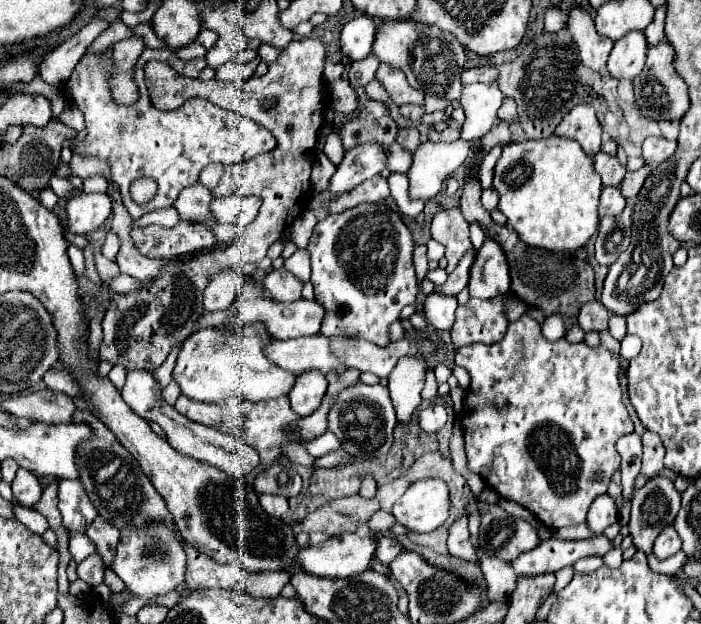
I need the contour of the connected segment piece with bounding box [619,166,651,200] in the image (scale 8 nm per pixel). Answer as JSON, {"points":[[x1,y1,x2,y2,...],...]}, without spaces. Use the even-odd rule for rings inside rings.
{"points":[[643,166,643,168,635,170,635,172,627,172,625,178,623,178,623,182,621,182,621,186,619,186,621,192,623,192,623,196,633,200,639,194,639,190,643,188,649,172,651,172,651,168,647,168,647,166]]}

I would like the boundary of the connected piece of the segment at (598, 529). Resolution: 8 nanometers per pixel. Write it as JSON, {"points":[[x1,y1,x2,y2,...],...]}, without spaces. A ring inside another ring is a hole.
{"points":[[601,494,593,500,589,514,587,514,587,526,595,532,601,534,607,526,617,522,617,506,615,500,607,494]]}

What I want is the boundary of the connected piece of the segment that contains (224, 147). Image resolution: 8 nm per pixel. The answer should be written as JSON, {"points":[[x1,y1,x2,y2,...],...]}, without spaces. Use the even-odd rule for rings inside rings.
{"points":[[147,48,133,70,133,80,137,84,139,98,135,104,123,106,113,100,111,86,107,82,111,76,115,76,115,62,111,60,111,52,105,50,101,54,85,54,79,60,71,78,61,88,61,96,65,98,65,102,77,104,85,118,87,136,77,142,77,154,95,156,109,164,109,182,121,186,123,206,133,220,139,220,141,216,155,210,173,208,177,196,181,194,181,188,195,184,199,172,207,164,219,162,223,166,231,166,237,162,251,160,263,152,271,152,275,148,275,138,269,130,235,112,215,108,211,102,201,98,193,98,173,112,155,110,149,102,149,94,143,84,143,68,149,60,165,62,187,78,199,78,201,70,207,66,205,58,183,62,169,48],[141,176,149,176,159,184,155,200,147,206,137,206,129,196,129,184]]}

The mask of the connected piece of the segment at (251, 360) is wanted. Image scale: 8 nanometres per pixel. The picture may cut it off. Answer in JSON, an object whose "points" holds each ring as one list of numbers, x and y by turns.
{"points":[[245,324,243,332,225,332,223,328,211,328,191,334,183,342,183,350,173,370,175,382,185,396,199,402,223,402,227,398,247,398,251,402,277,400,287,396,297,382,297,374,277,368,265,356,265,340,271,340,265,332,265,324]]}

